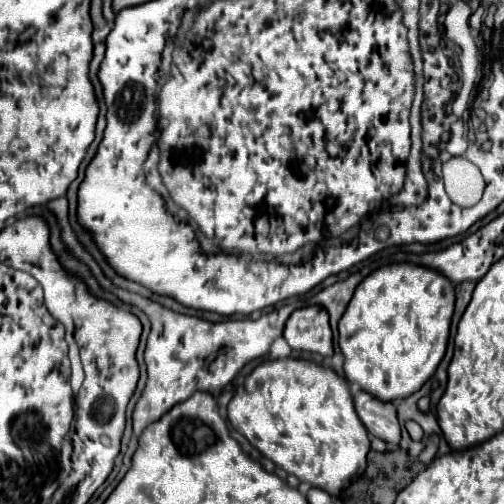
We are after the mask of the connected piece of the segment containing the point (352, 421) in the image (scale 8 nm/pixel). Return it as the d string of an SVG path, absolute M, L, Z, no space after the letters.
M303 359L265 361L245 379L227 405L229 423L283 471L339 495L367 465L369 437L353 407L347 381Z

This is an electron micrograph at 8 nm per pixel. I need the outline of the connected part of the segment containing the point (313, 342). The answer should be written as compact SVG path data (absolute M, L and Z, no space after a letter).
M319 305L297 309L285 323L285 341L293 351L311 351L323 357L333 355L333 337L327 309Z

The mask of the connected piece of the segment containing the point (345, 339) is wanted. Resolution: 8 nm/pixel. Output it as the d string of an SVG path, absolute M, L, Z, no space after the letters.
M399 263L367 275L339 321L345 379L385 403L417 393L445 355L453 303L451 281L427 267Z

